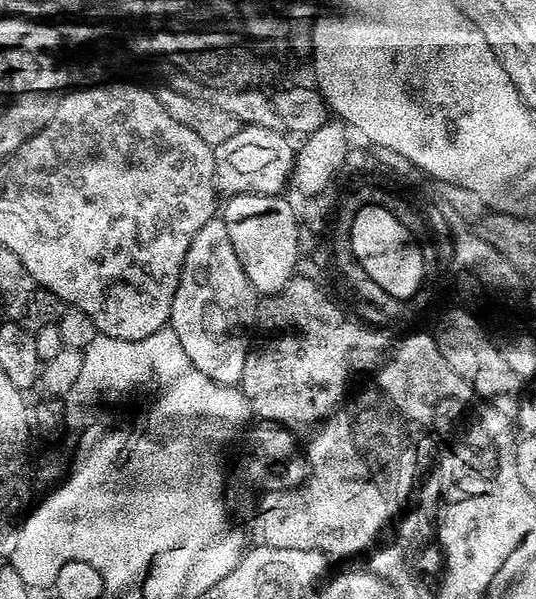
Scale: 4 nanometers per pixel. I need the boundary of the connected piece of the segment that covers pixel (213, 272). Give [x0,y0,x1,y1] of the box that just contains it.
[170,219,257,386]

